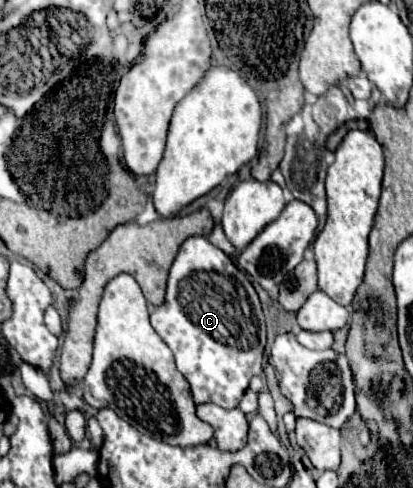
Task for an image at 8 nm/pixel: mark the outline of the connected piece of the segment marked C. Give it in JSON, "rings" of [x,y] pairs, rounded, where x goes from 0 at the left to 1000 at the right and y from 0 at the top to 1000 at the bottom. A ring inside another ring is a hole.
{"rings":[[[496,484],[453,488],[414,545],[400,619],[366,643],[366,668],[419,717],[429,758],[462,791],[472,828],[516,824],[535,836],[574,836],[608,770],[637,770],[642,648],[598,561],[569,545],[559,525],[521,508]]]}

